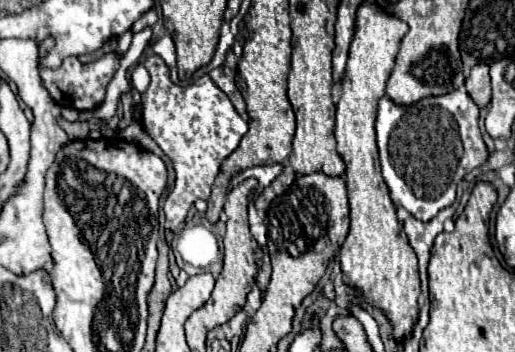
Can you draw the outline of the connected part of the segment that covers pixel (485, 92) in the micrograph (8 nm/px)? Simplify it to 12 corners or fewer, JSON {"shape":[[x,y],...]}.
{"shape":[[475,65],[465,91],[479,107],[491,101],[487,65]]}

